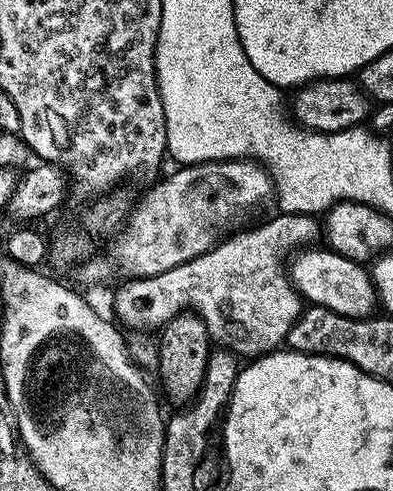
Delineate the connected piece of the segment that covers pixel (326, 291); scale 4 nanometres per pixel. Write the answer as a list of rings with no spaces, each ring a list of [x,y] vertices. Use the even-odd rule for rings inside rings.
[[[330,249],[315,250],[300,250],[289,263],[289,278],[300,296],[308,304],[324,307],[345,317],[365,319],[374,316],[377,311],[377,296],[371,274],[364,264],[349,257],[341,257]]]

